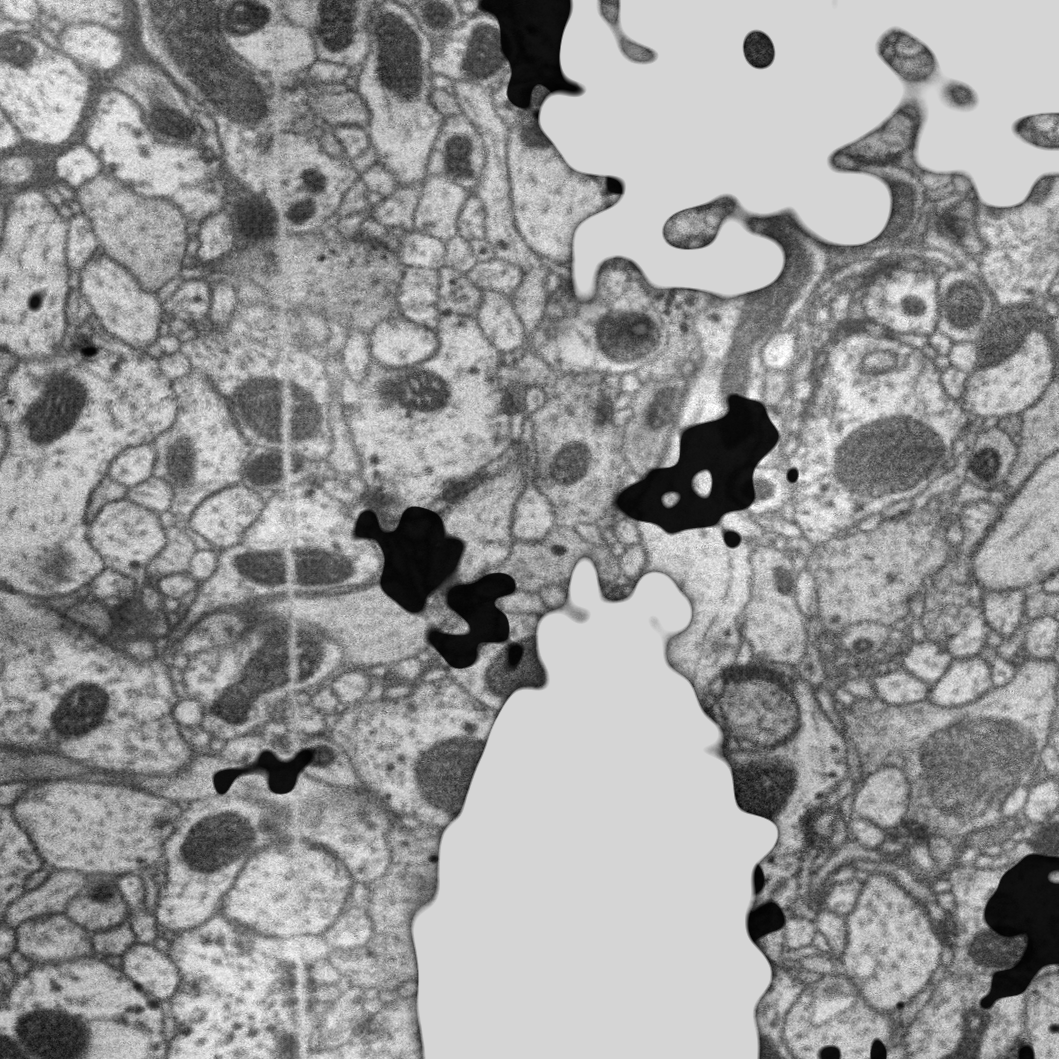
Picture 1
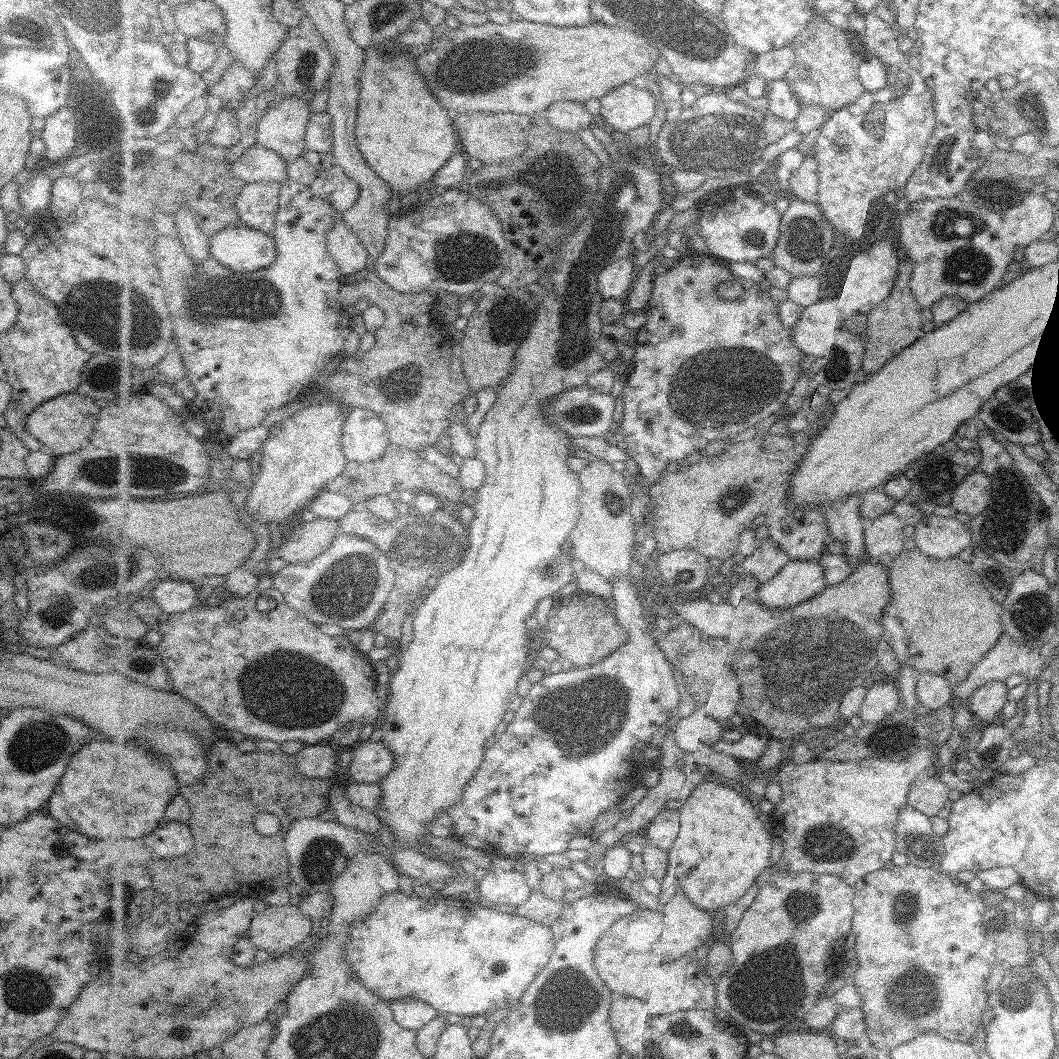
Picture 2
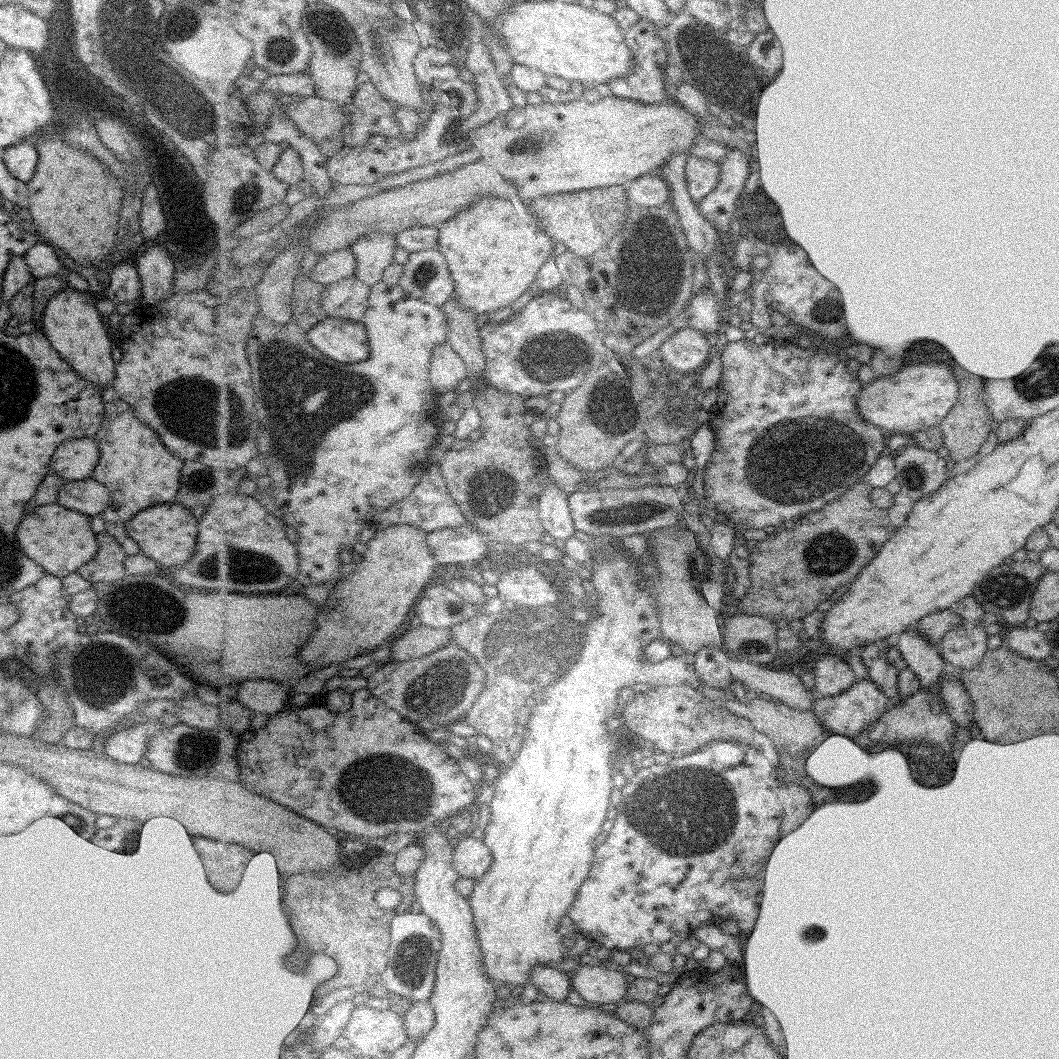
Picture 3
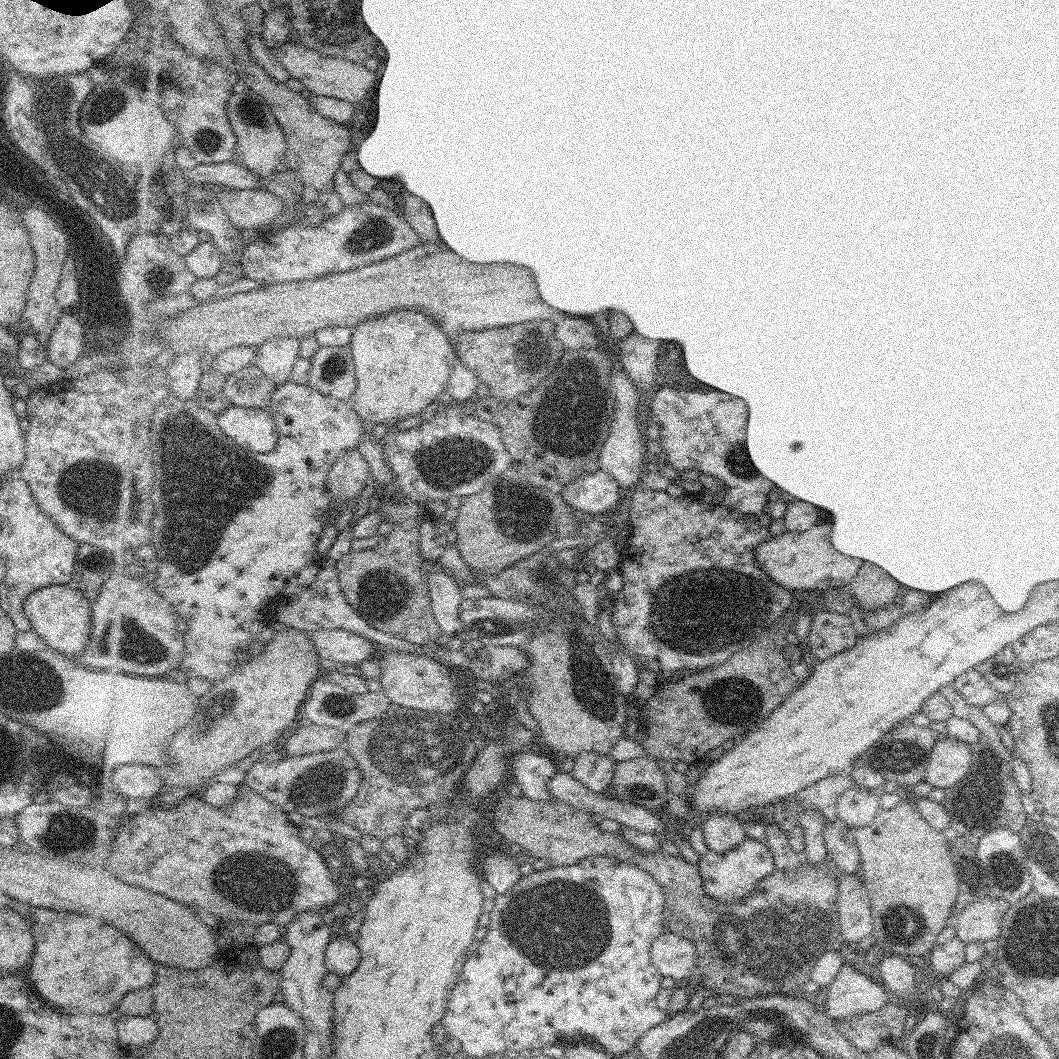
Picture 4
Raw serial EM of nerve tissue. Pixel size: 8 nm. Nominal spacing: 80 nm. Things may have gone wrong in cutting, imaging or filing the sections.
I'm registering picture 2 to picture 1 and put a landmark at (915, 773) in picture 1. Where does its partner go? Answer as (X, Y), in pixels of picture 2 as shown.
(750, 665)

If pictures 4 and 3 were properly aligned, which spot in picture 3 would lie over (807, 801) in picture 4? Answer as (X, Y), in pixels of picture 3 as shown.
(912, 644)

